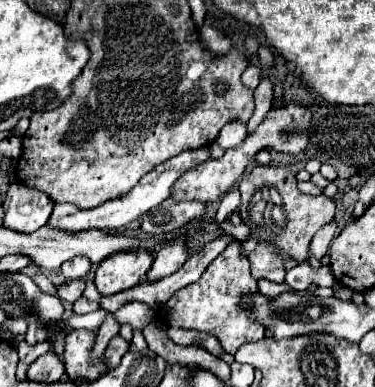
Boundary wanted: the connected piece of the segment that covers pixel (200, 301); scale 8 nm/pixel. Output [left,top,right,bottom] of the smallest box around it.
[157,240,265,354]

